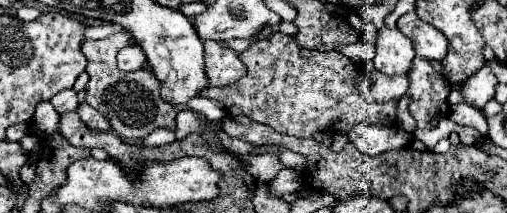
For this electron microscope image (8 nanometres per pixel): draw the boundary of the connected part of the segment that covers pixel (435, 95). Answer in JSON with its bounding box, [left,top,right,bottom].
[408,58,450,128]

